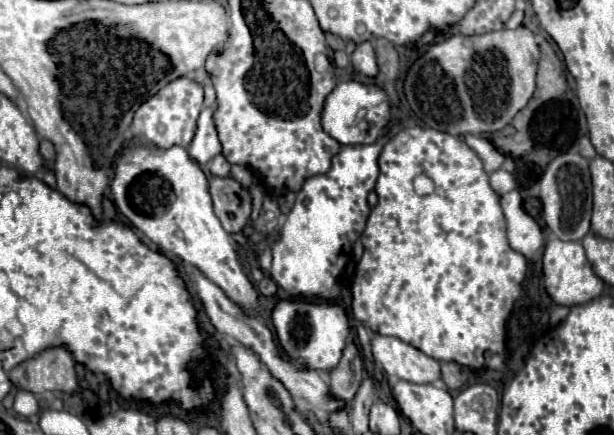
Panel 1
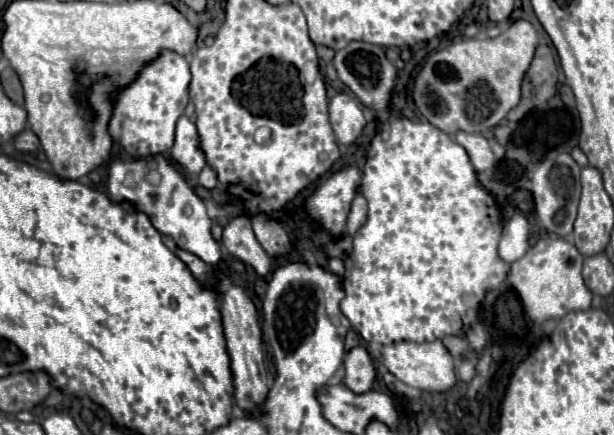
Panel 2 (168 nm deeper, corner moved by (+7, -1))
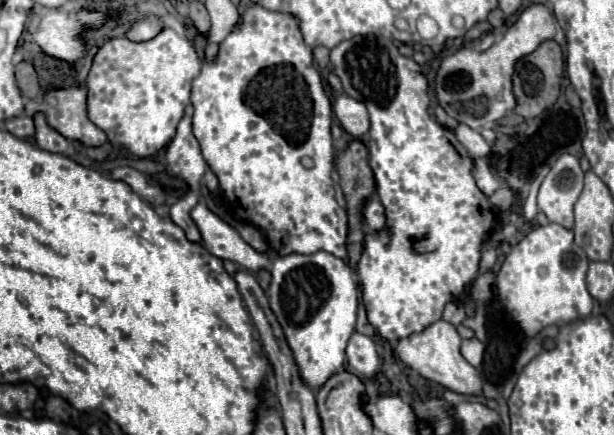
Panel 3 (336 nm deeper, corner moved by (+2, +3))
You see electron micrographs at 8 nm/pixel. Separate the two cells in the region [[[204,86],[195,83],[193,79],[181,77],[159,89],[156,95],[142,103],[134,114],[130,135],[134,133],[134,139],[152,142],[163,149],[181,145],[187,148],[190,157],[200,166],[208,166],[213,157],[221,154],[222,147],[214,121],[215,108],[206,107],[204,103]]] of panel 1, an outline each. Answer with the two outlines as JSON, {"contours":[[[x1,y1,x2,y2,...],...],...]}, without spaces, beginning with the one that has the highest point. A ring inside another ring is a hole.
{"contours":[[[181,77,163,89,159,89,153,97,142,103,132,120,130,135,134,133,136,140,141,139,154,143,156,147,167,149,172,145,188,148,196,135,197,120,204,110,205,85,195,83,193,79]],[[205,107,200,112,197,120,196,135,193,135,192,143,187,151,200,166,206,167,209,162,221,154,222,147,218,130,214,121,215,108]]]}

